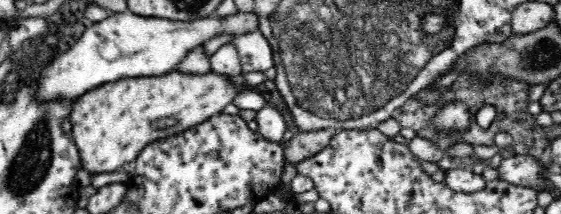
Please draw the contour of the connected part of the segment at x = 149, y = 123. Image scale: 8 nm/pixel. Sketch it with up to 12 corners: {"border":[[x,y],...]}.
{"border":[[120,78],[81,95],[72,140],[90,174],[221,113],[239,79]]}

